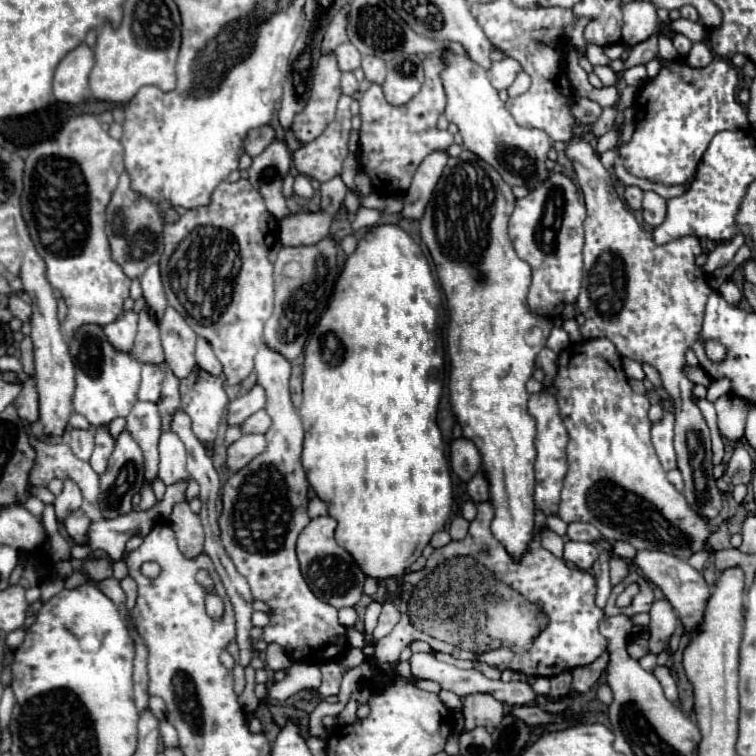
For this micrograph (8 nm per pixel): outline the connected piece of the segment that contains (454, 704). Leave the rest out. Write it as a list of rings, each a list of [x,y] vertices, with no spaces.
[[[442,689],[442,691],[438,693],[438,697],[440,697],[440,701],[442,701],[448,709],[452,709],[452,711],[456,711],[456,713],[460,711],[462,701],[460,701],[460,697],[458,697],[458,695],[454,695],[452,691],[444,691],[444,689]]]

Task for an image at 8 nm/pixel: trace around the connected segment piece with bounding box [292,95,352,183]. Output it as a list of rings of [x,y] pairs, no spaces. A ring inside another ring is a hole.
[[[342,95],[338,101],[338,111],[336,119],[326,127],[326,131],[310,141],[292,151],[294,167],[308,175],[318,179],[320,183],[340,175],[342,171],[342,161],[348,153],[348,135],[352,129],[352,115],[350,115],[350,95]]]

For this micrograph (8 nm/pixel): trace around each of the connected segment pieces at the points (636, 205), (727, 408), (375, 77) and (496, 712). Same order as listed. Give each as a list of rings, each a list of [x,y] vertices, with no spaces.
[[[626,187],[626,203],[630,209],[638,211],[642,207],[642,197],[644,197],[644,191],[640,187]]]
[[[722,395],[716,401],[716,413],[718,413],[718,429],[722,437],[728,439],[742,439],[744,437],[744,425],[746,415],[750,411],[750,403],[734,397],[734,395]]]
[[[364,57],[362,59],[362,69],[364,69],[364,75],[370,83],[378,83],[378,85],[384,83],[386,63],[380,57]]]
[[[472,693],[464,699],[462,713],[466,719],[466,729],[480,725],[492,731],[504,719],[504,703],[490,693]]]

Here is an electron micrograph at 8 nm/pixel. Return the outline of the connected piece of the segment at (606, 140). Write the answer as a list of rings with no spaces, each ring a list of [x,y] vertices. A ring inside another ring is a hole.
[[[612,129],[610,133],[606,133],[604,137],[600,137],[600,139],[598,139],[596,151],[598,151],[598,153],[606,153],[608,149],[612,149],[612,147],[616,145],[616,139],[618,139],[618,133],[616,133],[616,129]]]

